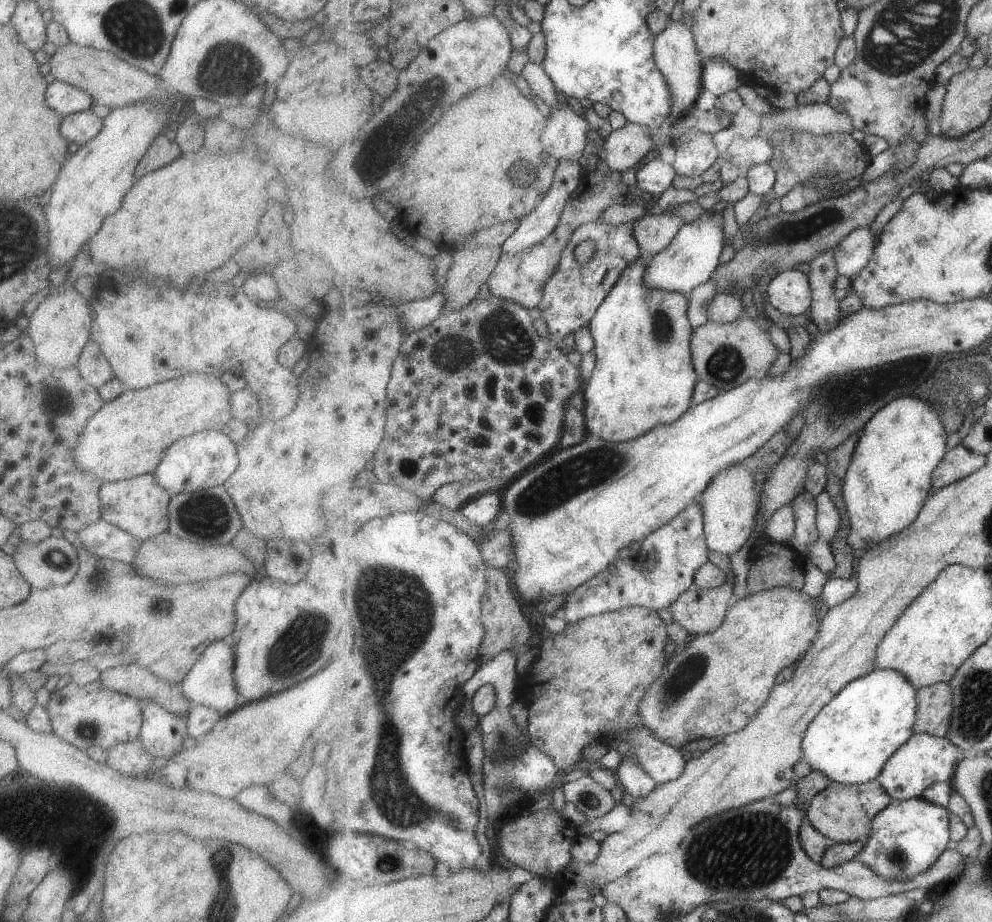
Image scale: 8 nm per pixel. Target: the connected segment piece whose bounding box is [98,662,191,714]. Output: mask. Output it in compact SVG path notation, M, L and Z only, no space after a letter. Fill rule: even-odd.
M134 662L101 670L98 680L103 688L137 700L151 700L171 714L188 714L191 707L191 703L183 697L180 684L169 684L155 678L147 668Z

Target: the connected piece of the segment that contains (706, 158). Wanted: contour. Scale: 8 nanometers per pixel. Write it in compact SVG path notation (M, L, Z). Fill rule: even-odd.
M698 131L695 138L691 138L691 142L676 146L676 156L672 165L679 176L702 176L715 163L720 163L721 154L711 135Z

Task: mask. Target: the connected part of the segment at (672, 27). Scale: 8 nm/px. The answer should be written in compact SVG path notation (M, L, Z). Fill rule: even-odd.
M671 21L671 24L655 39L655 62L659 70L663 72L671 94L673 94L673 106L671 115L667 122L677 124L679 120L687 116L690 110L695 107L695 102L699 94L703 91L704 63L701 53L698 50L695 33L692 28L684 24L683 21Z

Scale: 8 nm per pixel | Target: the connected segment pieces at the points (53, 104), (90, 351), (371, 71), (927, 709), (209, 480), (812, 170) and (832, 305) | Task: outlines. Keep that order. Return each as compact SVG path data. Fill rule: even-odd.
M54 80L46 86L43 102L62 117L90 110L93 104L88 92Z
M87 340L79 354L76 369L91 386L99 388L114 377L114 372L103 356L99 344Z
M384 56L379 62L372 62L361 70L363 82L375 92L379 100L385 100L392 96L397 90L399 84L398 71L387 56Z
M950 682L920 688L918 702L914 734L927 733L948 737L952 729L951 714L954 711L954 689L951 688Z
M205 430L205 432L196 432L185 438L179 438L163 452L153 472L155 480L170 495L223 484L237 468L235 450L234 442L231 442L223 432L215 432L215 430Z
M785 128L783 132L769 134L766 139L770 140L775 147L775 154L769 160L769 164L777 172L777 180L772 192L776 198L780 199L789 194L795 186L815 180L815 176L819 174L823 176L837 174L839 180L849 182L851 178L864 174L874 158L869 154L865 145L855 140L855 137L849 133L819 136L819 134Z
M833 250L817 254L808 262L811 288L814 289L814 302L810 308L813 322L821 332L833 330L842 319L841 303L835 296L835 282L839 276Z

